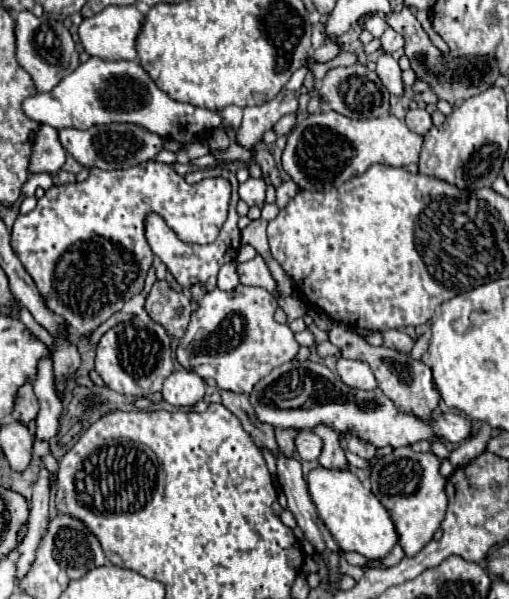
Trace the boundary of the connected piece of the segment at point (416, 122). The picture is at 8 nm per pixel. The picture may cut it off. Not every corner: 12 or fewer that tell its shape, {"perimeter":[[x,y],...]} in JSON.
{"perimeter":[[409,109],[409,129],[425,135],[433,127],[425,109]]}

